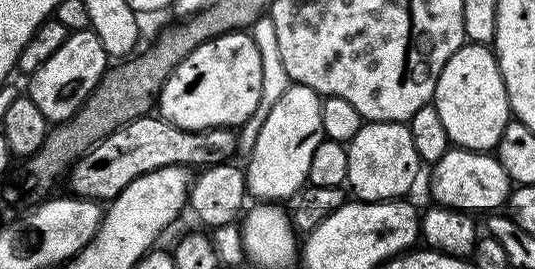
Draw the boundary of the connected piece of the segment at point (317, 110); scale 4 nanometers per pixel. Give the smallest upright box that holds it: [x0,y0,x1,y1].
[244,84,324,204]

